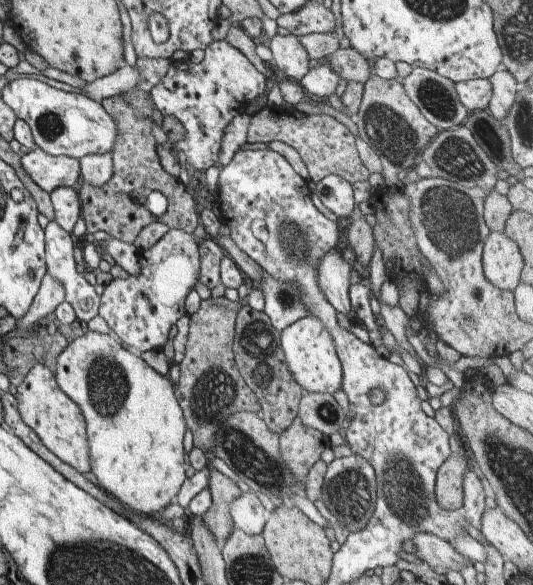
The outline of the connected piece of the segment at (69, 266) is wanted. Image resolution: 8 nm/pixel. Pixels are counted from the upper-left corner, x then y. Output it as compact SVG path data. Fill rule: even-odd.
M50 221L46 228L44 228L44 232L47 274L50 274L52 278L56 278L64 286L64 290L66 290L66 301L74 308L77 320L88 322L94 316L99 315L100 296L96 293L94 286L86 280L84 273L80 274L78 268L76 268L76 262L72 255L75 246L74 236L66 232L59 224L56 224L56 221Z

